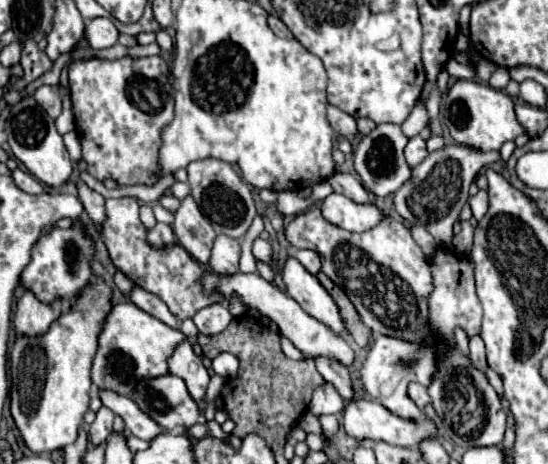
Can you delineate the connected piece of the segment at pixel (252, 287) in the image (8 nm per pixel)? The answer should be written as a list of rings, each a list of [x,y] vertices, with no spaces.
[[[206,271],[204,273],[204,287],[206,291],[212,291],[212,289],[220,289],[220,293],[224,295],[224,301],[222,305],[228,307],[228,299],[232,293],[238,293],[242,297],[242,301],[250,307],[250,309],[256,309],[260,311],[262,315],[270,317],[274,323],[278,323],[278,329],[284,337],[288,337],[296,349],[302,351],[304,357],[326,357],[326,359],[332,359],[332,361],[338,361],[342,363],[344,367],[350,367],[354,363],[354,351],[350,347],[350,343],[336,335],[330,327],[326,327],[324,323],[320,323],[318,319],[314,319],[312,315],[308,315],[292,297],[288,297],[286,293],[282,293],[280,289],[276,289],[272,283],[268,283],[266,279],[262,279],[258,273],[250,273],[250,275],[244,275],[244,273],[234,273],[230,277],[222,277],[222,275],[216,275],[216,273],[210,273]]]

